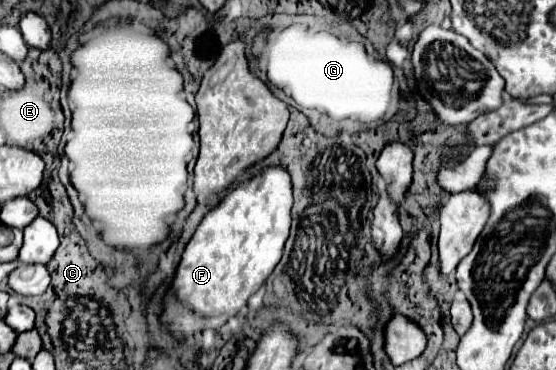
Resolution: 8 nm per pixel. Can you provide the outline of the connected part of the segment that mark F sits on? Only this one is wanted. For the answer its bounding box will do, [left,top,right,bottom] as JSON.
[169,167,293,331]

